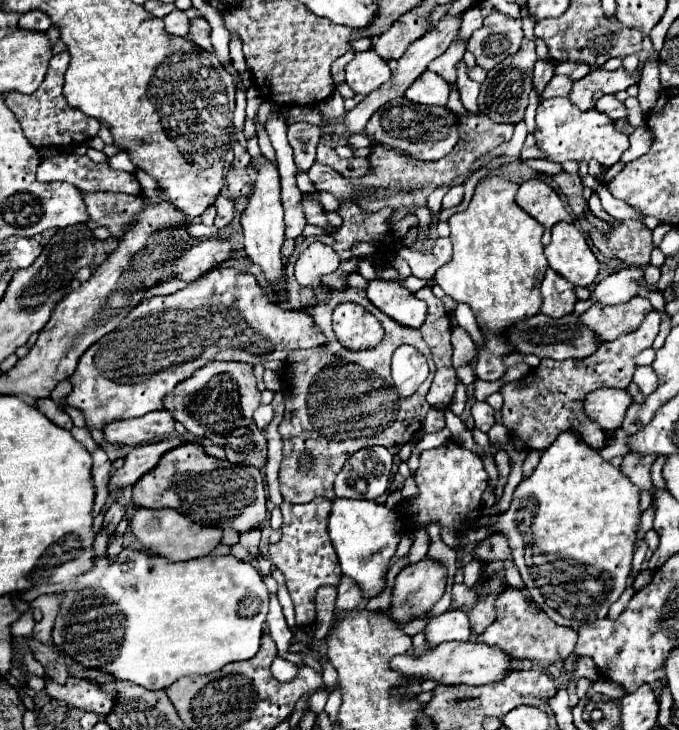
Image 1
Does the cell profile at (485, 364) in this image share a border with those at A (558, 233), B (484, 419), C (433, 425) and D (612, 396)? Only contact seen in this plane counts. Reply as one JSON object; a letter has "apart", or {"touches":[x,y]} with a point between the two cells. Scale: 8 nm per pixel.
{"A":{"touches":[545,257]},"B":"apart","C":"apart","D":"apart"}

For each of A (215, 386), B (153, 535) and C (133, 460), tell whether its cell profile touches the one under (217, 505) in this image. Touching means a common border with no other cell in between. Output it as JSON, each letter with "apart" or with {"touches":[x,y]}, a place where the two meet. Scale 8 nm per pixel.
{"A":{"touches":[244,464]},"B":{"touches":[182,514]},"C":{"touches":[159,461]}}

